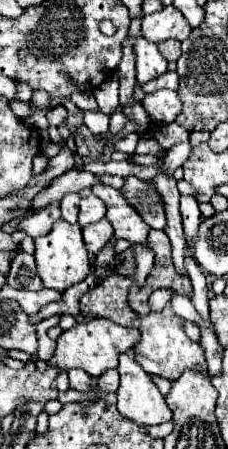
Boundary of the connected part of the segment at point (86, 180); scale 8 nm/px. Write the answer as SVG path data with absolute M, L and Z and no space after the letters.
M70 169L70 171L62 173L56 181L52 181L52 185L48 189L44 189L36 195L34 209L46 207L48 203L58 201L68 193L80 193L84 187L92 187L96 183L100 183L98 175L94 175L90 171L84 171L84 169Z

